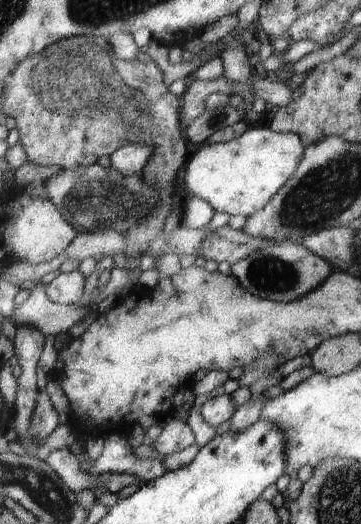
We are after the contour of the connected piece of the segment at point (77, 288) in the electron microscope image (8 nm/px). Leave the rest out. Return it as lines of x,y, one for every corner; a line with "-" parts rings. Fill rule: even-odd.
76,269
69,273
60,273
46,285
45,292
52,302
72,306
86,296
84,286
86,286
86,277

